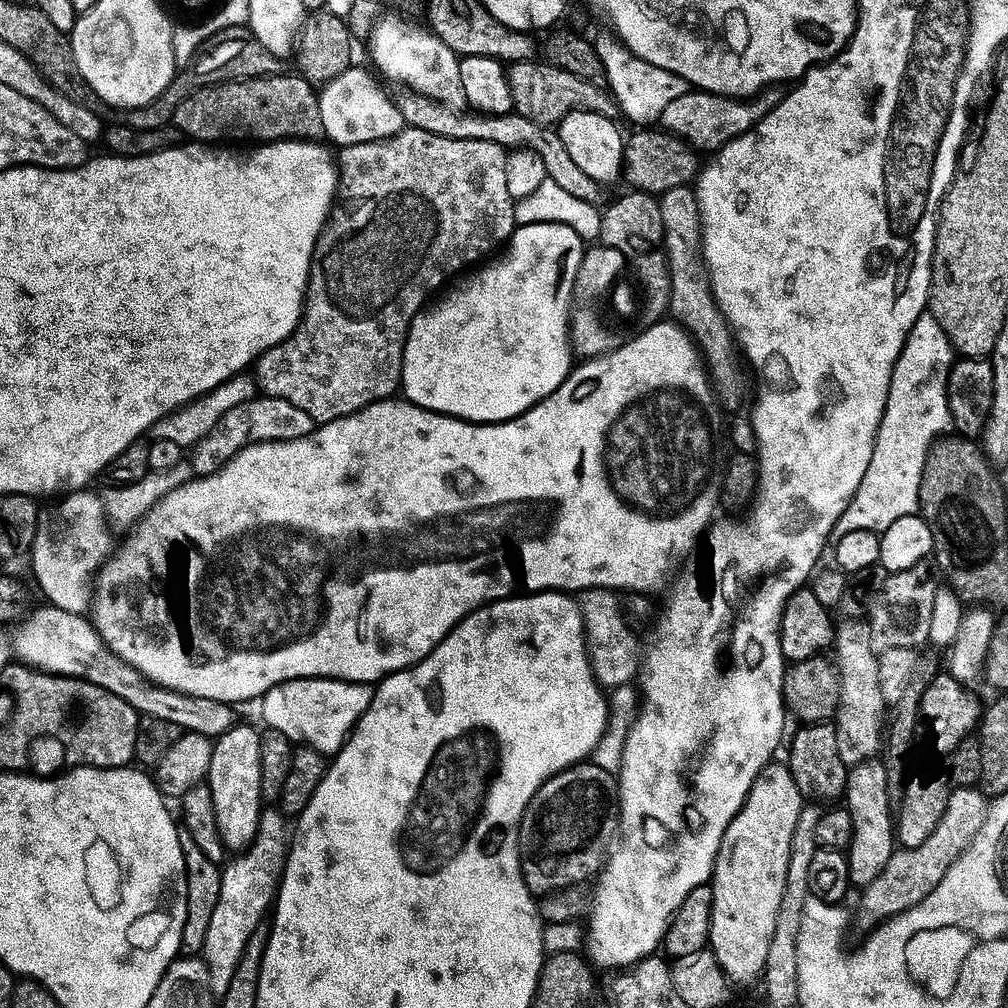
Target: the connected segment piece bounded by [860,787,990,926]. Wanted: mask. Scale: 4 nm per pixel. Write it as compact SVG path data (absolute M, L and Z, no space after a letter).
M975 787L956 788L949 795L945 812L930 838L918 849L896 850L882 874L863 889L864 897L860 900L861 922L879 926L922 903L940 885L942 878L946 878L950 866L954 866L954 862L958 862L960 855L972 845L984 825L989 807L984 793Z

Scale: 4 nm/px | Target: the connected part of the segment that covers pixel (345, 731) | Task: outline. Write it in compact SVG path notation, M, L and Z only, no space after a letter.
M291 680L266 693L259 707L261 706L260 712L264 715L268 728L278 730L278 734L286 734L286 738L290 738L293 745L313 748L323 756L332 758L344 749L344 743L356 729L356 723L372 705L373 695L373 689L369 685L351 684L348 680Z

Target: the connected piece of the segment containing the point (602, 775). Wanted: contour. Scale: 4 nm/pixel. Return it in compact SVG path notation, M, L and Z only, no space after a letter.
M593 762L578 764L560 772L536 791L520 823L520 869L533 896L551 896L553 892L587 885L599 877L610 852L608 839L611 836L613 839L618 824L618 808L613 803L617 796L615 777Z

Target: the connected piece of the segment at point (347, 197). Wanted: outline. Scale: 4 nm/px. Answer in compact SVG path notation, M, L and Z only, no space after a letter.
M405 127L403 132L389 140L341 147L338 152L338 203L333 207L328 225L325 226L324 233L316 243L308 279L308 294L304 297L304 317L300 319L296 333L286 338L286 342L262 354L256 361L254 379L257 389L264 396L290 402L290 406L298 406L298 410L306 410L306 414L310 414L310 418L318 426L352 416L355 412L370 407L371 404L379 404L381 400L393 399L402 388L404 347L408 341L410 326L417 316L425 311L426 305L445 287L443 284L451 276L458 275L467 264L479 265L484 262L479 260L486 259L499 244L507 245L516 233L518 227L516 204L506 186L507 161L508 152L502 146L494 146L494 142L442 138L438 134L430 134L426 130L410 127Z

